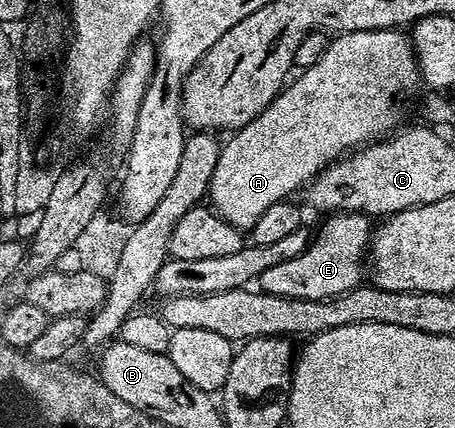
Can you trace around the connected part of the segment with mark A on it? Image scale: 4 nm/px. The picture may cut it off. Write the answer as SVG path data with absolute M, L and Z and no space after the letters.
M401 29L338 34L328 40L318 60L300 73L302 75L282 89L271 105L255 117L255 121L237 128L226 138L229 140L221 143L219 161L215 161L215 171L211 173L207 199L214 212L232 227L253 227L270 205L288 200L292 191L308 184L328 163L334 163L350 151L390 134L402 122L401 98L419 86L416 53L410 36Z

